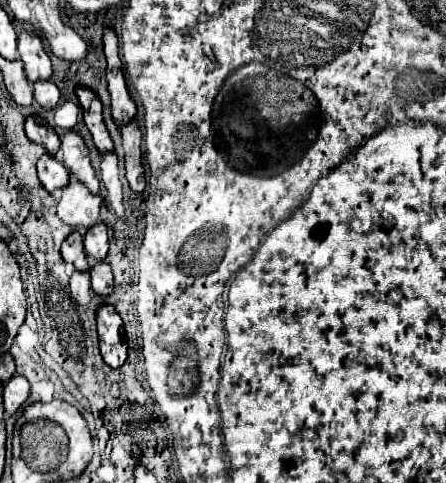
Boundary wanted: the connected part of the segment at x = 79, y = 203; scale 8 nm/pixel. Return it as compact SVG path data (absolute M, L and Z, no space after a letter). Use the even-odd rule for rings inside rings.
M70 177L70 183L62 189L60 201L58 201L58 217L76 227L76 225L84 225L84 227L92 227L98 221L98 211L102 205L102 197L90 193L90 189Z

